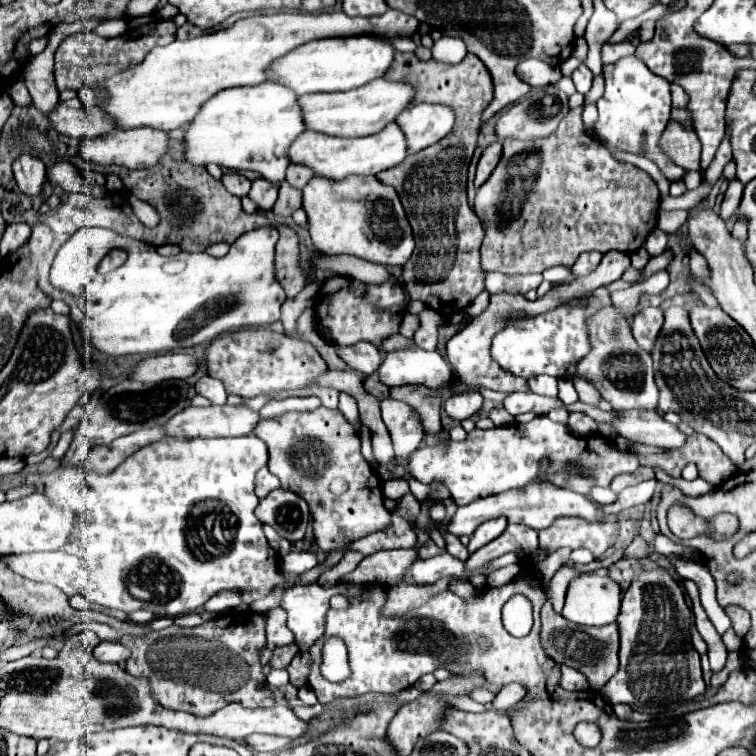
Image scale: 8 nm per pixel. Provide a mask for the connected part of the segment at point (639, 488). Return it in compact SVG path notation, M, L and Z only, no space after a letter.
M648 480L648 482L640 482L636 486L630 486L630 488L626 488L626 490L620 492L620 498L618 498L616 504L612 504L612 506L600 506L600 508L608 510L608 514L618 514L624 508L646 504L654 496L656 484L658 484L656 480Z

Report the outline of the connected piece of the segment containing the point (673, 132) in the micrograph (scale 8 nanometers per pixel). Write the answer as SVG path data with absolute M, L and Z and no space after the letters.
M670 120L660 144L664 150L668 150L668 156L686 170L700 168L700 140L694 130L684 128L684 124L676 120Z

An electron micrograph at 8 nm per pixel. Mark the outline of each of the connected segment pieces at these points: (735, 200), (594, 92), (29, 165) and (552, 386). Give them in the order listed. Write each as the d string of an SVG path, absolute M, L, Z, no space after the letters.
M732 180L728 184L726 196L724 196L724 202L722 202L722 208L720 208L722 220L730 220L732 214L738 212L738 206L740 206L740 200L742 200L742 190L744 190L744 184L740 180Z
M596 76L594 82L592 82L590 92L588 92L584 97L584 105L596 103L596 100L602 96L602 92L604 92L604 78L602 78L602 76Z
M24 152L14 162L12 168L14 168L14 178L16 178L22 194L26 194L30 198L46 198L44 196L44 184L48 182L46 166L38 156L32 156L30 152Z
M540 376L540 378L530 378L528 388L534 394L544 394L544 396L558 396L558 380L552 376Z

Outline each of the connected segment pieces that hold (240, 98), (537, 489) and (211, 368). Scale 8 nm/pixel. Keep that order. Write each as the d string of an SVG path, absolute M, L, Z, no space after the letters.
M278 82L228 88L210 98L198 118L186 128L186 160L218 164L230 170L254 170L280 184L288 168L288 148L306 132L298 94Z
M544 482L544 484L530 484L524 490L510 490L510 492L504 492L504 494L488 496L488 498L482 498L482 500L468 504L468 506L462 506L462 508L456 510L454 518L450 520L448 526L444 526L444 530L454 534L454 536L464 536L464 534L470 536L482 522L498 518L498 516L508 518L508 522L530 526L534 530L550 528L556 518L566 518L566 516L584 518L588 522L604 522L604 518L606 518L606 514L596 506L596 502L588 500L586 496L572 494L570 490L560 490L560 488L548 486Z
M266 328L222 334L206 350L206 368L208 376L224 382L228 394L238 394L242 398L254 398L274 390L304 388L328 370L326 362L310 344Z

